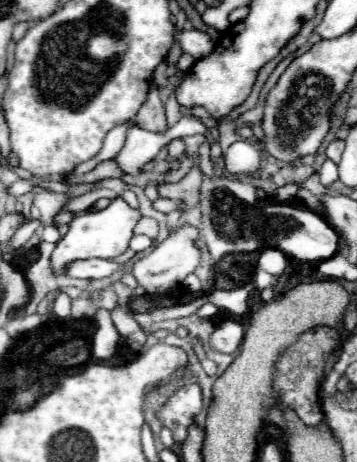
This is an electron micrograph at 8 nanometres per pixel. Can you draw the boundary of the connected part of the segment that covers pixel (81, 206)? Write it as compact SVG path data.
M94 190L94 192L88 192L88 194L84 194L84 196L78 196L78 198L72 198L72 200L68 200L62 208L60 208L60 212L80 212L80 210L86 210L86 208L90 208L98 198L104 198L104 196L110 196L108 194L108 190Z

